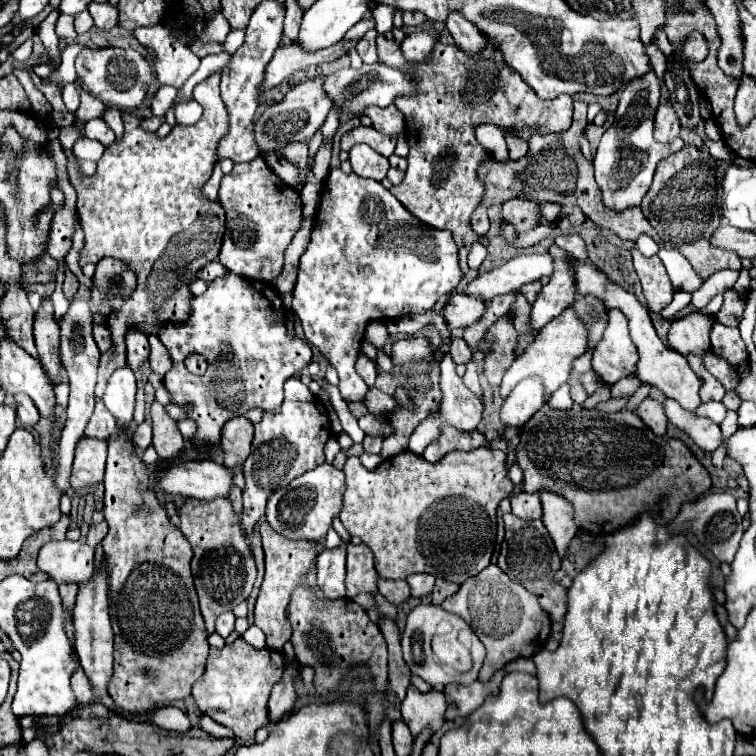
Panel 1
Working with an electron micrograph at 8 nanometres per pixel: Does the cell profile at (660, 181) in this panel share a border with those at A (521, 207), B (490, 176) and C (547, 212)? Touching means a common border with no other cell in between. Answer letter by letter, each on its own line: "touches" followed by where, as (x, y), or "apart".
A: apart
B: touches (648, 222)
C: apart

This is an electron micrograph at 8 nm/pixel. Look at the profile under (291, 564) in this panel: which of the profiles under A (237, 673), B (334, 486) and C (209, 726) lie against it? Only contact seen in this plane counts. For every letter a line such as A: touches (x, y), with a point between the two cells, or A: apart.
A: touches (273, 649)
B: touches (290, 538)
C: apart

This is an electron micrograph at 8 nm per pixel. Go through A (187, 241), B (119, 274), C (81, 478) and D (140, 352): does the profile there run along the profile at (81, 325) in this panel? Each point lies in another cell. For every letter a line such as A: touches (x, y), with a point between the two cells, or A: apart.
A: touches (96, 376)
B: touches (90, 305)
C: touches (73, 461)
D: apart

